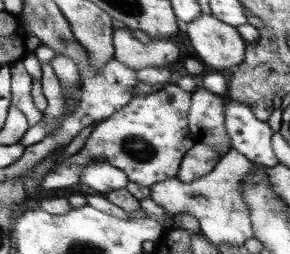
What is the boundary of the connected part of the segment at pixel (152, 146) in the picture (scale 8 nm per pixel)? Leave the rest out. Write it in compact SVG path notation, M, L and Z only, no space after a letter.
M164 84L164 87L157 92L151 94L140 94L136 96L130 103L121 107L115 114L109 118L103 119L95 124L90 137L86 139L86 144L77 153L71 155L62 161L57 162L53 170L49 170L43 179L43 182L34 189L30 195L26 195L26 199L19 203L25 202L27 199L39 197L42 189L62 189L62 187L70 187L76 185L80 179L79 164L84 165L90 161L105 161L114 167L120 168L128 176L129 181L139 183L144 187L151 187L155 183L178 177L177 173L181 166L184 154L195 144L196 140L188 129L188 114L191 106L192 92L184 91L176 84Z

